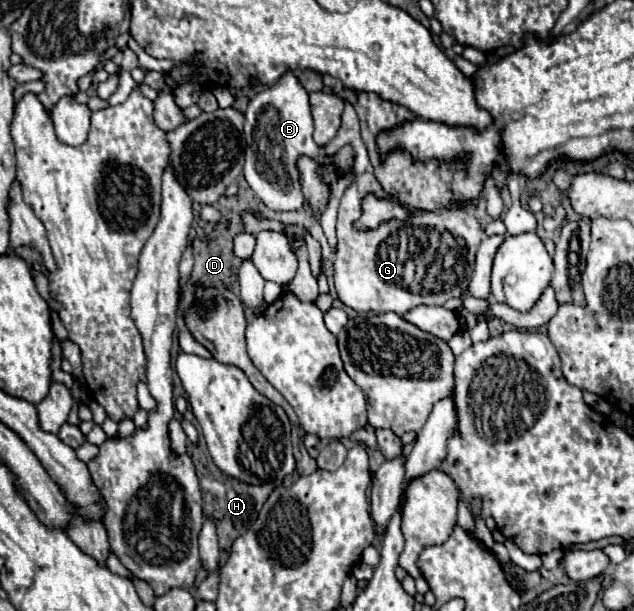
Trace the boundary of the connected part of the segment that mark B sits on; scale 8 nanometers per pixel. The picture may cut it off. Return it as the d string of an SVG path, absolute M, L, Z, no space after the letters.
M287 71L275 85L263 89L249 101L245 111L245 179L267 207L275 211L305 209L295 161L301 155L313 159L319 157L319 145L311 135L313 117L309 109L309 95L293 71Z

